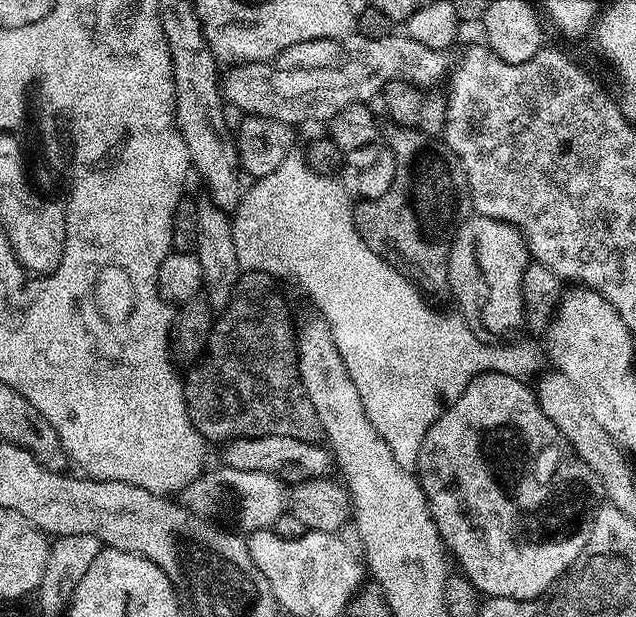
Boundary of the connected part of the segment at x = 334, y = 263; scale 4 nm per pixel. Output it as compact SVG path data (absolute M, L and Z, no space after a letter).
M301 156L285 158L275 172L256 179L253 187L242 193L241 203L231 214L235 260L239 260L242 271L258 270L272 274L278 280L298 278L301 281L302 288L317 305L316 313L324 318L331 336L336 339L339 356L343 356L343 364L353 377L355 389L361 393L367 420L371 420L375 432L385 438L391 456L395 456L395 464L413 472L417 469L419 448L423 436L427 436L427 428L431 428L442 412L463 396L467 384L471 384L475 376L499 372L529 380L542 369L543 354L537 351L533 342L513 342L510 346L490 344L472 330L460 313L440 314L435 307L428 306L424 302L426 295L419 292L401 271L389 262L379 260L362 243L353 219L354 199L349 199L348 192L337 180L315 172Z

